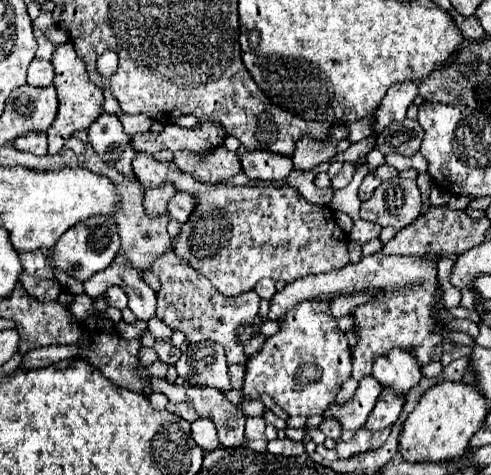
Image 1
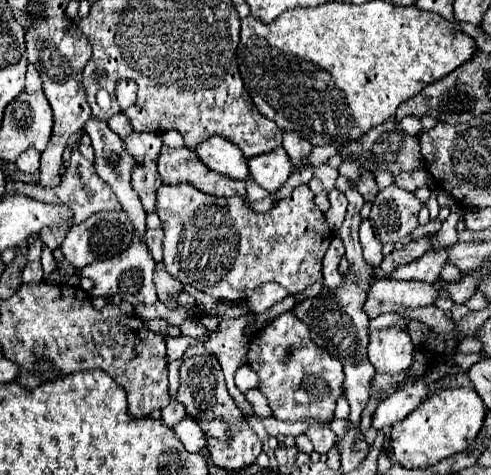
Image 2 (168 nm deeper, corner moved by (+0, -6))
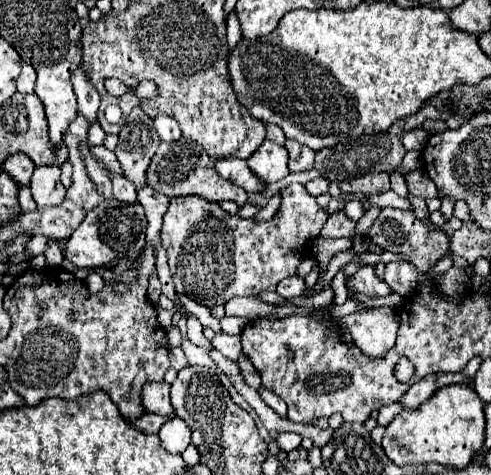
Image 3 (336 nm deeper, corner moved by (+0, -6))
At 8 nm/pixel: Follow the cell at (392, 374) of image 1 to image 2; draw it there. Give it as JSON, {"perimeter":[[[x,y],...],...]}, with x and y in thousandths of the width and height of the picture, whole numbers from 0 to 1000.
{"perimeter":[[[782,691],[752,703],[749,754],[766,783],[807,787],[839,766],[843,724],[827,691]]]}

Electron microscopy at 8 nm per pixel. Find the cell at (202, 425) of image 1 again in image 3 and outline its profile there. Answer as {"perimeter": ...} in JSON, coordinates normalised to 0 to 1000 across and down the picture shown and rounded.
{"perimeter":[[[346,880],[322,909],[330,939],[350,956],[371,956],[387,935],[387,905],[367,880]]]}

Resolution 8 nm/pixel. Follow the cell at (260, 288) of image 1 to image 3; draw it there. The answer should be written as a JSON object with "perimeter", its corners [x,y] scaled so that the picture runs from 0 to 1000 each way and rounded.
{"perimeter":[[[595,581],[595,585],[578,585],[562,615],[574,623],[574,627],[603,627],[603,623],[615,623],[623,615],[623,602],[619,602],[619,589],[607,585],[607,581]]]}

